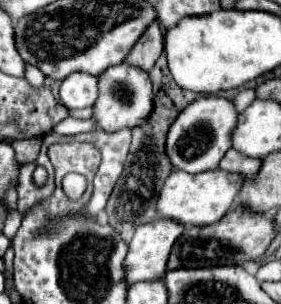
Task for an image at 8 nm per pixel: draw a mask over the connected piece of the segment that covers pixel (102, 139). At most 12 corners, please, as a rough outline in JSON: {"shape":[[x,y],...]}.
{"shape":[[95,130],[81,142],[103,152],[95,190],[85,216],[97,218],[123,172],[131,130]]}

